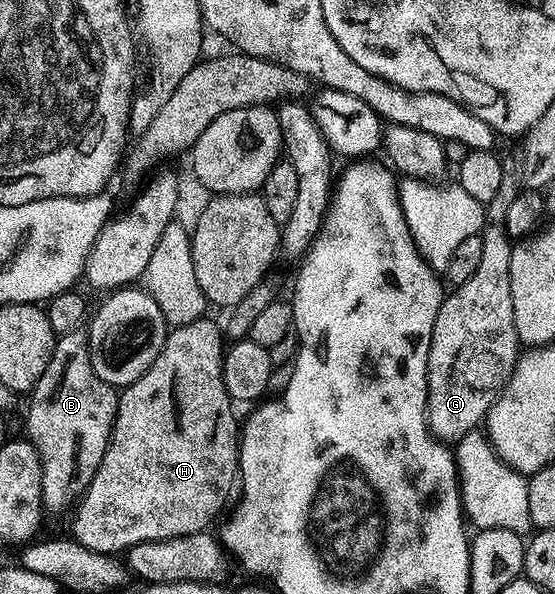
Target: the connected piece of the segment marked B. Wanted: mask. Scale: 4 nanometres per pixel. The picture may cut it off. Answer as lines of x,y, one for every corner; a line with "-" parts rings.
87,328
59,334
50,363
46,363
42,379
38,379
27,398
26,437
38,451
42,463
45,510
64,509
68,504
69,508
83,493
90,479
94,479
94,471
98,471
98,463
102,463
102,455
106,455
116,418
117,400
117,390
94,375

